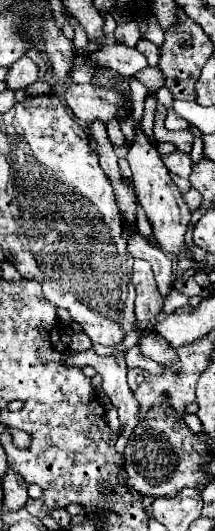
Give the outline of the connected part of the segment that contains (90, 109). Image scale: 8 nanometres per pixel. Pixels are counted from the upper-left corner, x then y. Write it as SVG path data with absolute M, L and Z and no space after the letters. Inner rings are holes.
M71 82L65 92L65 102L73 114L85 122L95 118L109 122L117 114L123 114L123 100L117 92L109 92L107 88L93 88L91 84Z

